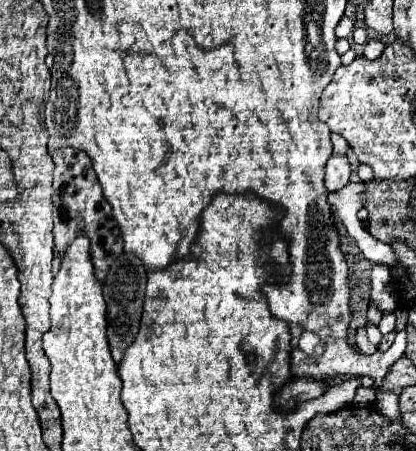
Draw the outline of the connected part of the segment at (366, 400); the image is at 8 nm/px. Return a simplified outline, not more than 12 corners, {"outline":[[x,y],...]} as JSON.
{"outline":[[360,386],[354,398],[356,406],[374,404],[374,388]]}

